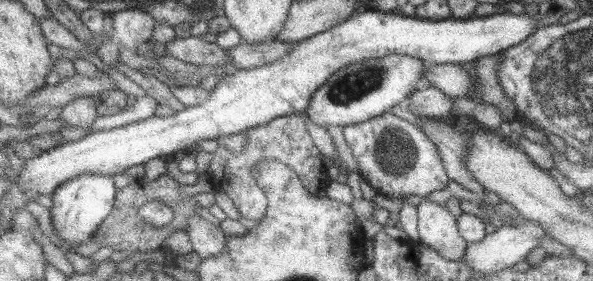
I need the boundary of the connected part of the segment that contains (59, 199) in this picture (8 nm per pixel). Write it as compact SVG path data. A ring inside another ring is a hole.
M82 174L59 186L52 194L51 220L56 235L67 246L80 246L101 230L102 224L114 212L119 188L112 176Z

